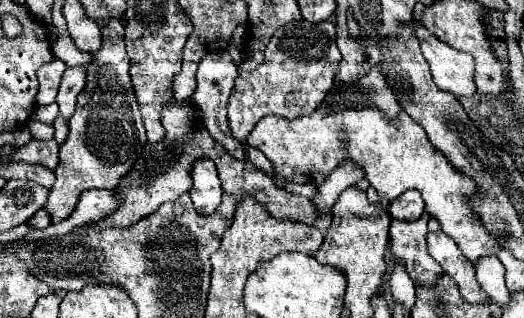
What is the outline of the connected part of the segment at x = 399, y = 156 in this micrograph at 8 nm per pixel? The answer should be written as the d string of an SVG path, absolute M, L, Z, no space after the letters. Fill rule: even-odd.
M321 110L313 112L311 116L303 116L303 118L295 118L295 120L285 120L279 116L265 116L257 122L257 126L249 132L247 136L247 144L261 150L267 160L273 164L273 180L279 188L285 188L287 182L293 184L315 184L321 186L321 182L325 182L325 178L341 164L341 162L353 162L357 164L363 174L365 180L377 190L377 194L381 198L393 200L399 194L403 194L405 190L419 190L423 200L425 200L425 210L439 220L441 230L445 234L449 234L459 250L475 264L481 256L487 254L497 254L499 252L499 244L497 240L491 236L491 232L485 230L483 222L479 220L479 216L465 204L467 194L475 192L475 182L471 178L465 178L463 174L459 174L449 160L429 142L425 130L413 122L413 118L409 118L409 114L401 112L397 118L389 120L381 110L343 110L339 114L321 114Z

